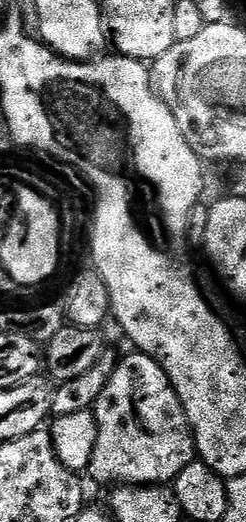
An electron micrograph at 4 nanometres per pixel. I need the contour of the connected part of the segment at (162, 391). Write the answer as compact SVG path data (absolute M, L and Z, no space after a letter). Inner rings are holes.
M135 353L119 358L108 385L104 385L104 393L100 393L92 410L96 417L96 449L88 475L103 483L106 489L170 485L184 465L195 462L194 435L190 432L186 410L164 369L150 355Z

